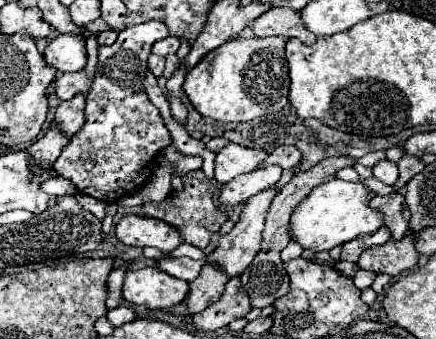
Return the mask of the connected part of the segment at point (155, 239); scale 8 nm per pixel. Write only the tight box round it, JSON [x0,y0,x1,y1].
[116,216,182,254]

